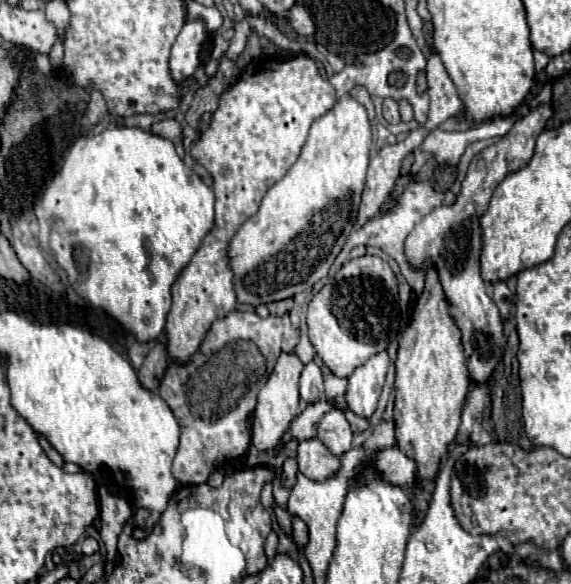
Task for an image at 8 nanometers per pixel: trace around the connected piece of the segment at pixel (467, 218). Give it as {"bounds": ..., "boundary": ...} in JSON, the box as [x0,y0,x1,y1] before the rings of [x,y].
{"bounds":[403,104,553,382],"boundary":[[[547,104],[537,106],[525,118],[517,120],[511,132],[507,132],[499,142],[475,154],[469,164],[469,172],[461,184],[461,192],[457,194],[455,204],[441,206],[441,208],[437,206],[405,238],[403,252],[405,252],[407,264],[413,270],[427,270],[429,266],[435,266],[439,274],[439,282],[445,290],[445,298],[449,304],[449,314],[455,320],[463,336],[467,370],[475,382],[489,380],[505,346],[503,322],[501,322],[499,310],[495,302],[489,298],[487,286],[479,276],[479,254],[481,254],[481,242],[483,242],[483,230],[481,230],[479,220],[487,210],[487,204],[491,200],[495,186],[507,174],[517,172],[523,166],[527,166],[535,150],[535,140],[543,132],[545,122],[551,118],[551,114],[553,114],[551,106]]]}

